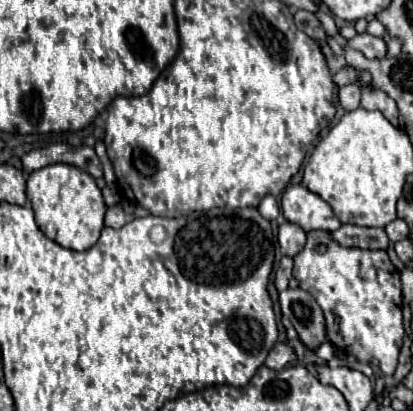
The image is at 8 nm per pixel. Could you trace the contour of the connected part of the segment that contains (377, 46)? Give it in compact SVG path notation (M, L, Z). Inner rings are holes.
M358 34L356 38L348 40L348 46L352 46L358 52L362 52L370 60L386 56L386 44L384 44L384 40L376 38L376 36L370 36L370 34Z

